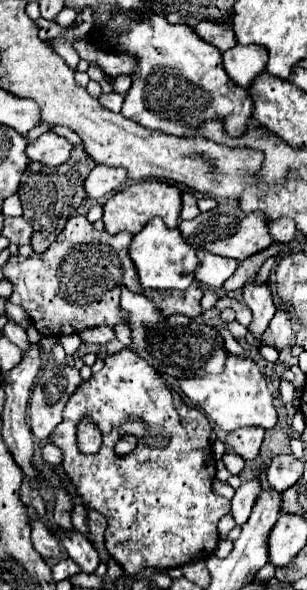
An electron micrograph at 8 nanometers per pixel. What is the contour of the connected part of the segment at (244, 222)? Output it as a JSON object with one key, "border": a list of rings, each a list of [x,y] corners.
{"border":[[[219,204],[217,208],[203,212],[193,220],[181,220],[179,230],[181,230],[183,238],[187,240],[187,244],[191,244],[195,250],[205,250],[205,252],[211,252],[217,256],[225,256],[225,258],[243,262],[245,258],[271,246],[273,238],[267,230],[267,222],[269,220],[265,216],[247,214],[241,208],[231,206],[231,204]]]}

